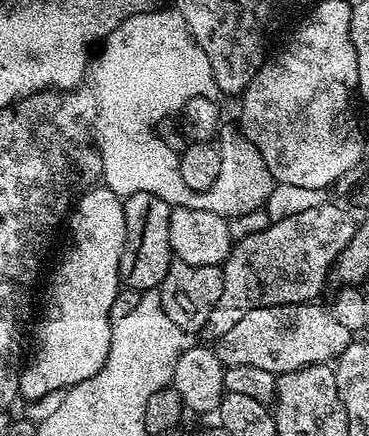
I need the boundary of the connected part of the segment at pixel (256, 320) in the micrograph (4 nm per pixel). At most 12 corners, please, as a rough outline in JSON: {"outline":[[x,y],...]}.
{"outline":[[319,302],[249,310],[213,349],[276,374],[331,364],[353,334]]}

